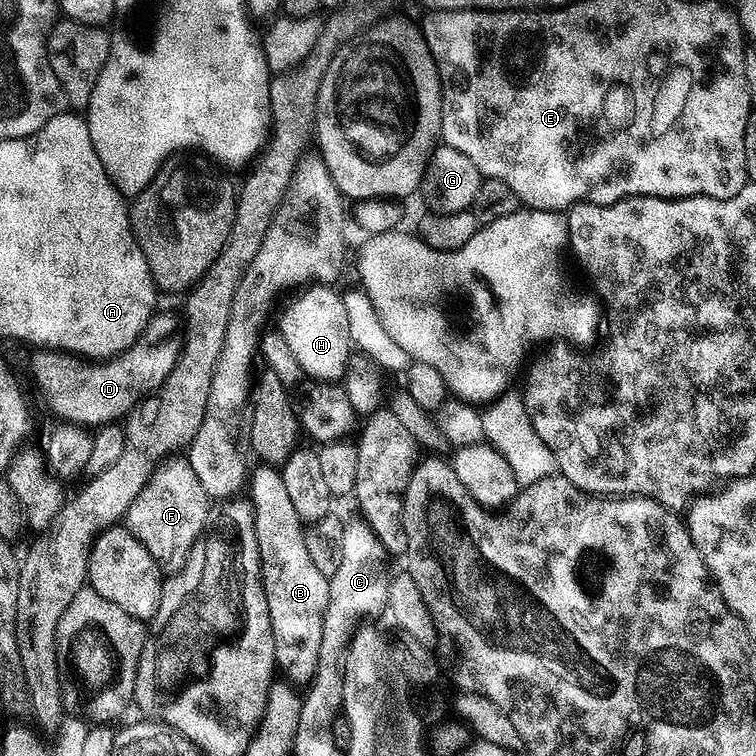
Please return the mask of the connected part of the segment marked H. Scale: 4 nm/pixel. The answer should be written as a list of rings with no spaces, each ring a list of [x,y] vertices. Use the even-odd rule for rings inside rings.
[[[327,284],[305,287],[291,297],[288,309],[280,316],[278,330],[290,346],[303,375],[308,380],[316,380],[312,382],[335,384],[343,381],[348,360],[354,354],[354,345],[348,338],[344,297],[336,290]]]

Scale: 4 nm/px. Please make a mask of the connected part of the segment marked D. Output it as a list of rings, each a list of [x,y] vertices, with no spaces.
[[[164,316],[161,320],[148,320],[147,327],[140,333],[139,339],[133,341],[131,347],[124,352],[117,353],[107,359],[97,362],[95,359],[81,358],[80,356],[59,350],[38,350],[32,358],[32,372],[40,383],[40,390],[48,402],[48,408],[61,421],[83,426],[103,426],[113,422],[123,421],[124,417],[134,405],[153,392],[160,383],[174,370],[174,362],[180,356],[182,344],[179,339],[172,337],[172,320]]]

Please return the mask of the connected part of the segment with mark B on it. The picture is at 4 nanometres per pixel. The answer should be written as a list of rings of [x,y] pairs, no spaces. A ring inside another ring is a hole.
[[[259,467],[250,472],[250,503],[256,513],[254,530],[260,551],[260,579],[264,582],[266,606],[270,610],[276,667],[288,684],[307,686],[312,683],[318,670],[322,622],[330,598],[329,577],[314,566],[306,550],[306,528],[290,503],[283,475],[275,467]]]

